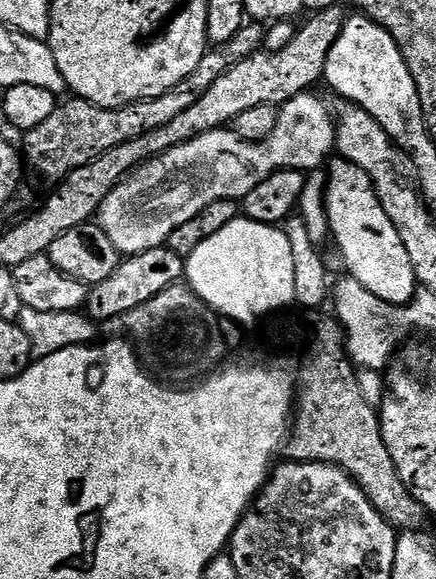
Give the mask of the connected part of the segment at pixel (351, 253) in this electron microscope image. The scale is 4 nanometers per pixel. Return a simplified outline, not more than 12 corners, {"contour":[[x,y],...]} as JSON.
{"contour":[[341,156],[326,211],[349,276],[388,304],[416,293],[372,180]]}

